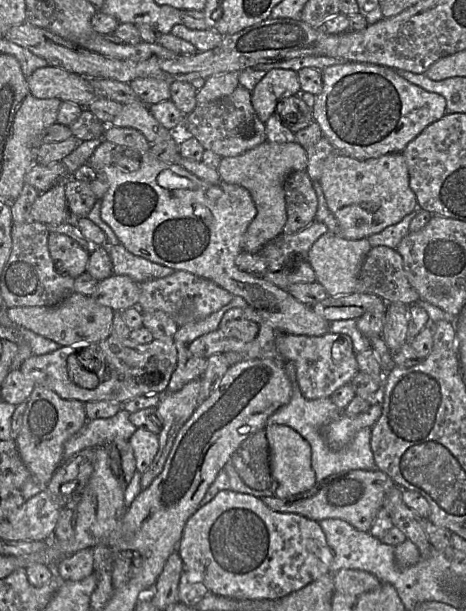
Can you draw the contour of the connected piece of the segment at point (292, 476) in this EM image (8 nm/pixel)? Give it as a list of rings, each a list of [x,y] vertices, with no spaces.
[[[273,425],[266,427],[265,430],[270,449],[276,497],[288,498],[313,488],[317,481],[312,468],[310,444],[296,430],[287,425]]]

